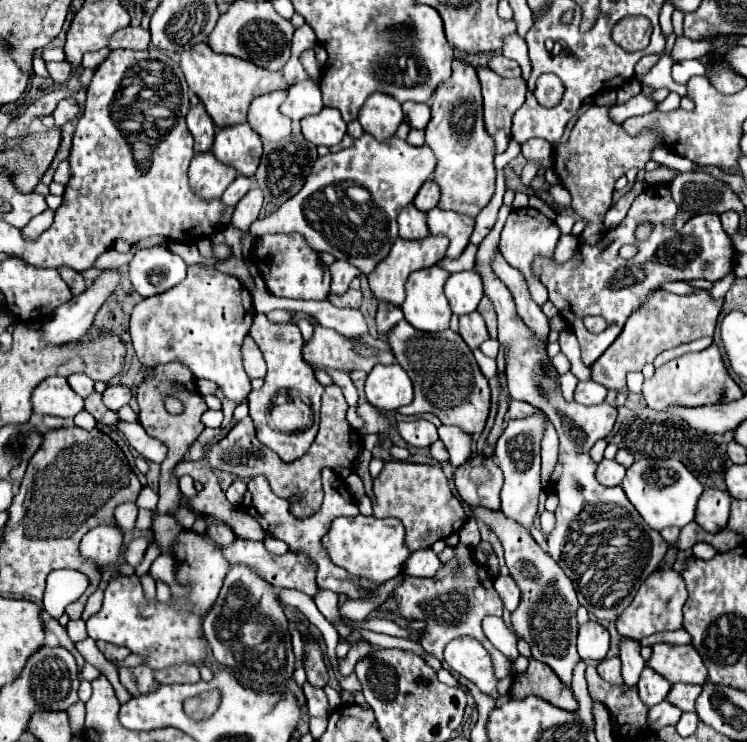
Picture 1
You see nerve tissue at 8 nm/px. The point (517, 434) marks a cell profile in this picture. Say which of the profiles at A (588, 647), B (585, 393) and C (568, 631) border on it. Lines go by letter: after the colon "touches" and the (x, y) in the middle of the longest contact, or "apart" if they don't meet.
A: apart
B: apart
C: touches (513, 520)

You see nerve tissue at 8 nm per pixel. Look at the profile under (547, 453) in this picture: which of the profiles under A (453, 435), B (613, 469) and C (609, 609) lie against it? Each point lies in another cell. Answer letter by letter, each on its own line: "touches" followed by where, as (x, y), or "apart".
A: apart
B: apart
C: touches (557, 449)

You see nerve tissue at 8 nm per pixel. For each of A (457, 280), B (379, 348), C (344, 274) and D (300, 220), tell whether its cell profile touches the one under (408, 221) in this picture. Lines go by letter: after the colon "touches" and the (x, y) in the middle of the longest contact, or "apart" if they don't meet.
A: apart
B: apart
C: apart
D: touches (397, 218)

